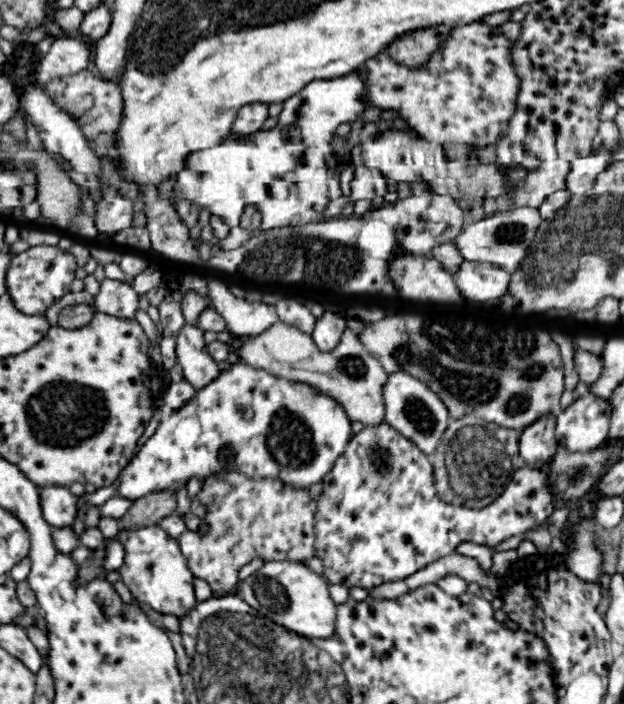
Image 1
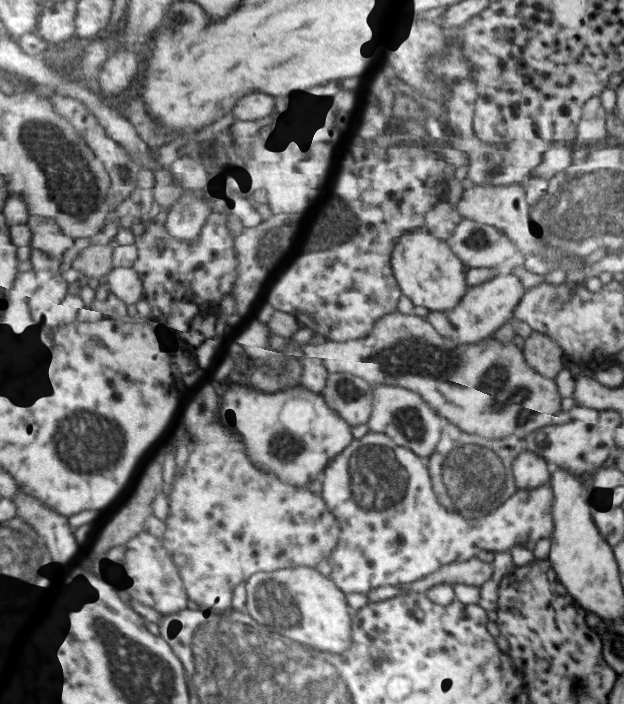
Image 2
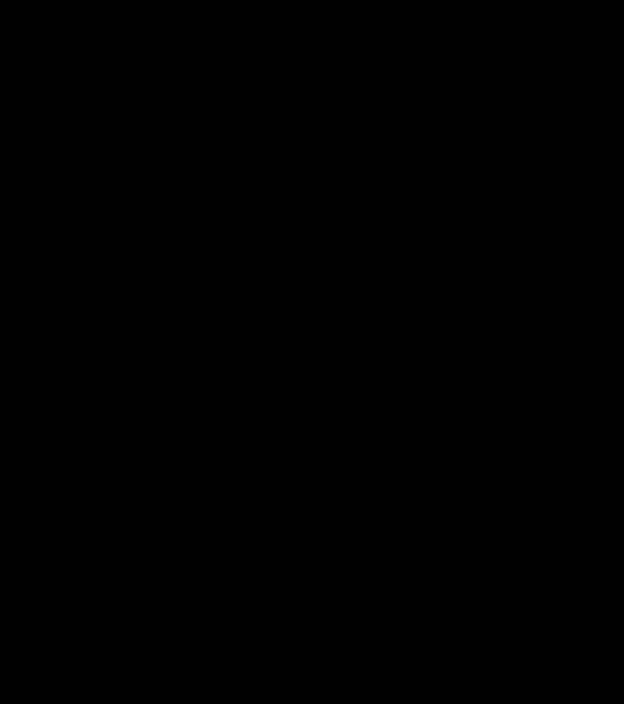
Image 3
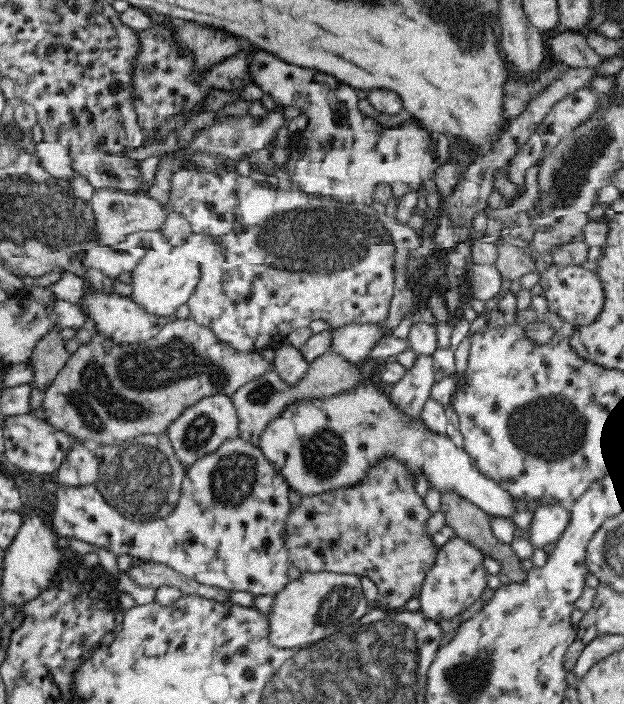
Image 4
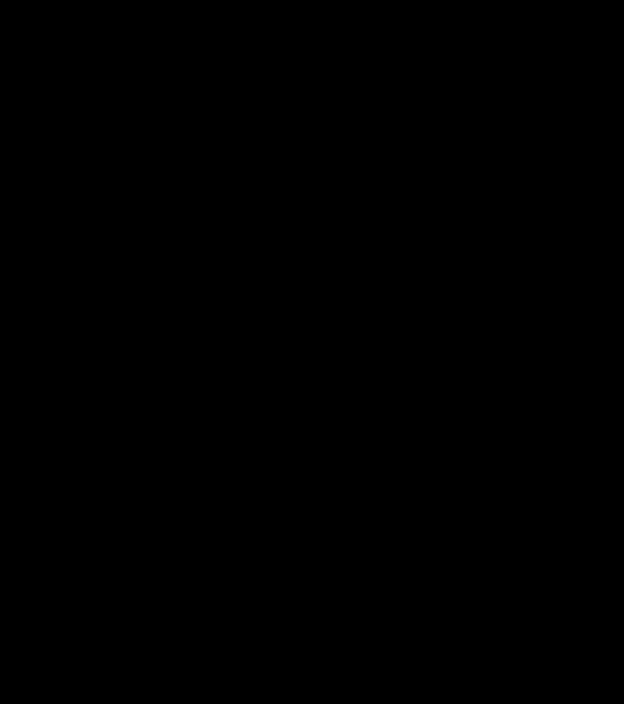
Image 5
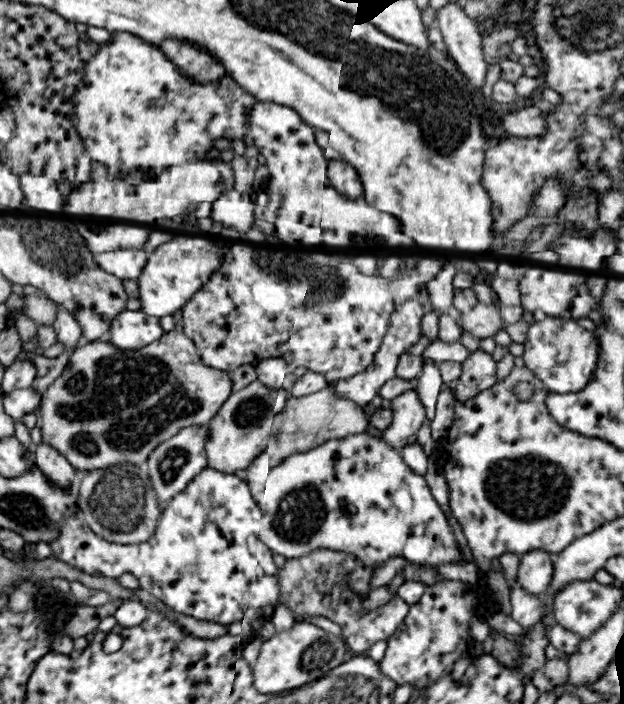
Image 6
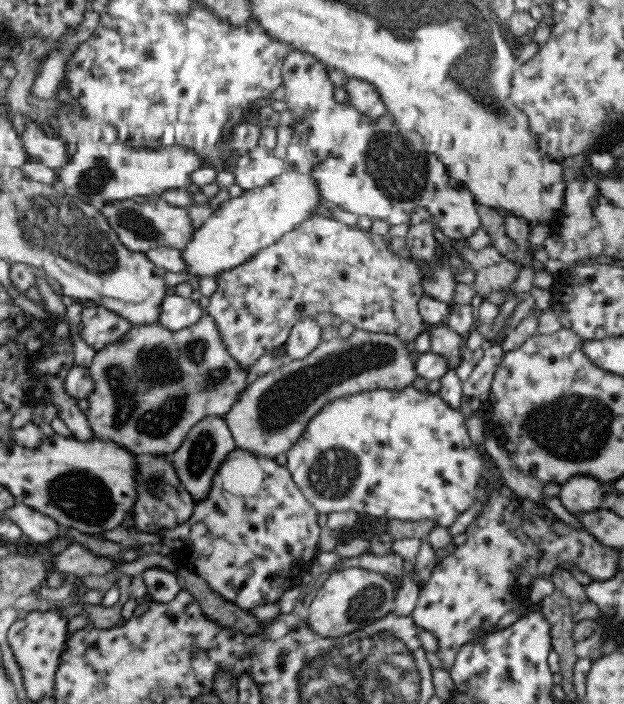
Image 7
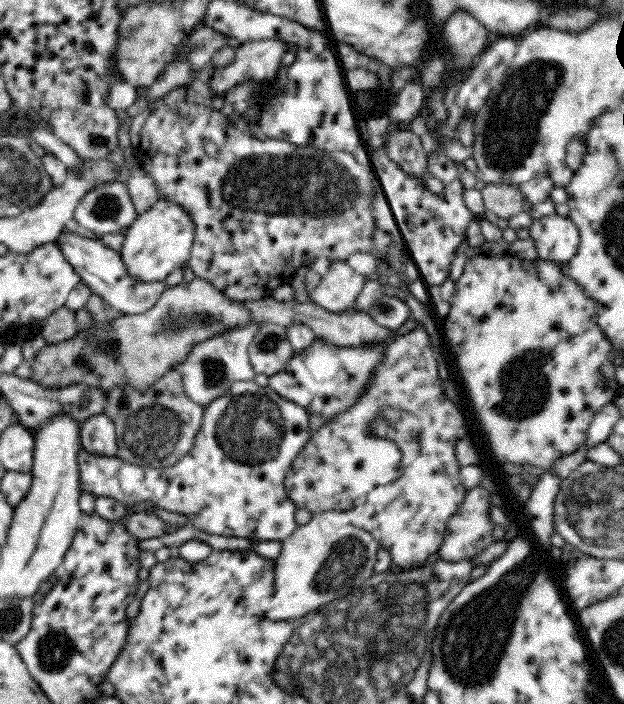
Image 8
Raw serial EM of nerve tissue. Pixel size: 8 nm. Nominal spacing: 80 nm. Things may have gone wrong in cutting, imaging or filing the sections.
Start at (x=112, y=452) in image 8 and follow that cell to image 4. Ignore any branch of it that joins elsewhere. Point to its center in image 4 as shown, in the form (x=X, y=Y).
(x=80, y=468)

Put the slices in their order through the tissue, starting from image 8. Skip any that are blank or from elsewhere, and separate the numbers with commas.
8, 2, 4, 1, 6, 7

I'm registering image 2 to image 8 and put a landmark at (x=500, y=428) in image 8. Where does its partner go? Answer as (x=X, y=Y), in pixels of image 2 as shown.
(x=103, y=479)

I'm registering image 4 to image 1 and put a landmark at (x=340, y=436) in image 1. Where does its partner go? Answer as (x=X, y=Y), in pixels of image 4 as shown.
(x=274, y=456)

